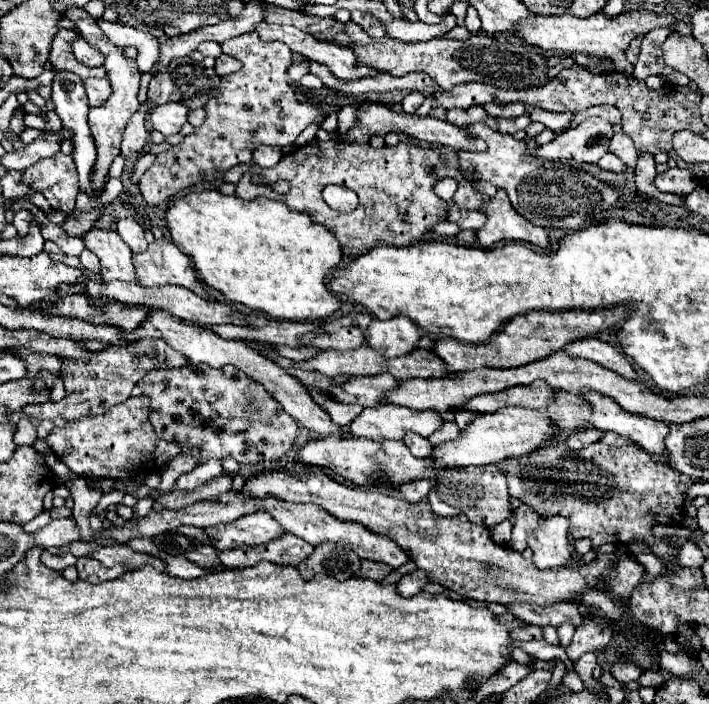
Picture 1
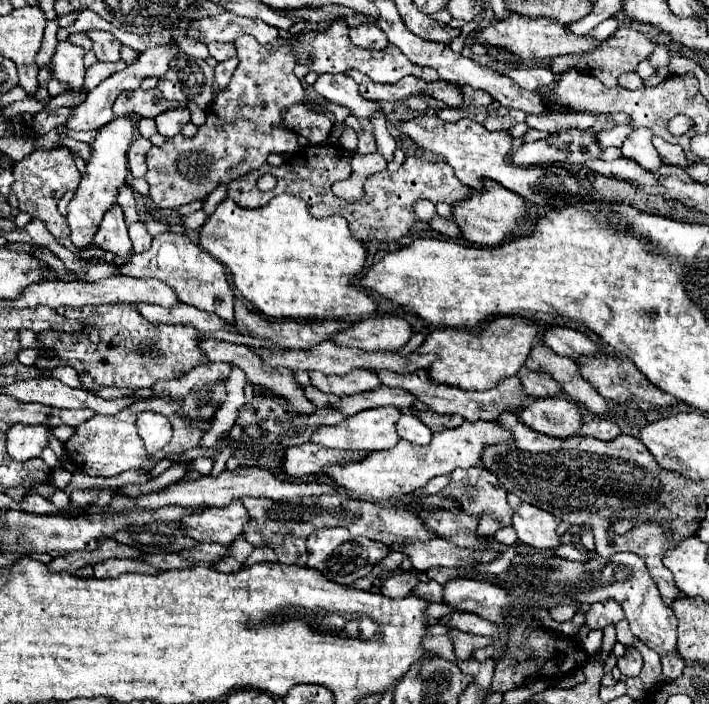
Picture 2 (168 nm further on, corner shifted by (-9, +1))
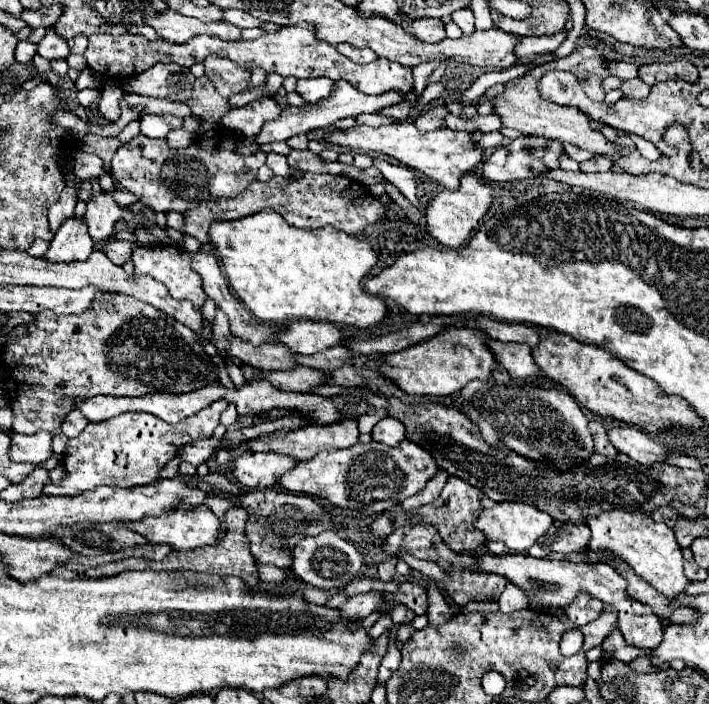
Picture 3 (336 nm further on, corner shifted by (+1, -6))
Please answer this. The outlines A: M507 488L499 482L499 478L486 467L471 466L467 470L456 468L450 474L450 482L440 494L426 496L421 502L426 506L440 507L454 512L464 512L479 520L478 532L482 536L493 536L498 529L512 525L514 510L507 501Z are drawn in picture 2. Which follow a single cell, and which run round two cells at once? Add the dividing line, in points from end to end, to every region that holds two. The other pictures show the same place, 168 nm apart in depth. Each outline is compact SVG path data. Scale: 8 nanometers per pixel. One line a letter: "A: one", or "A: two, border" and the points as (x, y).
A: one

